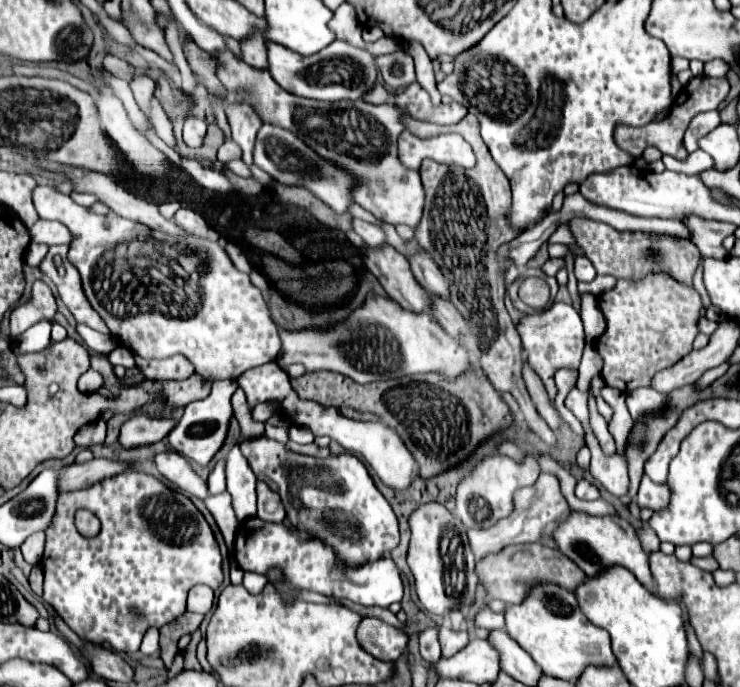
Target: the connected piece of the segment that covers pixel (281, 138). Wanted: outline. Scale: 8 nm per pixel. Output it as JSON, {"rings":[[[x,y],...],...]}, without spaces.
{"rings":[[[264,124],[256,136],[254,164],[282,184],[306,186],[312,194],[316,194],[322,202],[326,202],[334,212],[338,214],[348,212],[348,206],[352,202],[350,190],[354,186],[354,178],[350,178],[350,174],[346,174],[344,170],[338,170],[334,164],[326,162],[324,158],[318,158],[314,150],[310,150],[310,146],[306,146],[300,138],[294,138],[294,134],[288,134],[282,128]]]}

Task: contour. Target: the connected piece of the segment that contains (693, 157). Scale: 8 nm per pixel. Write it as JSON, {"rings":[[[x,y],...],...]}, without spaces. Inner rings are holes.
{"rings":[[[696,150],[692,154],[686,156],[686,160],[676,160],[674,158],[674,170],[676,172],[684,172],[684,174],[698,174],[702,170],[708,170],[712,168],[712,162],[710,162],[710,156],[702,150]]]}

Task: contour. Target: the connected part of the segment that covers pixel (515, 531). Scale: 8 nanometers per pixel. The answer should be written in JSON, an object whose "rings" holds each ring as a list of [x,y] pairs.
{"rings":[[[542,472],[540,478],[536,480],[536,484],[516,490],[514,510],[510,512],[510,516],[498,520],[490,528],[468,530],[468,538],[470,538],[470,546],[474,550],[474,556],[480,558],[482,554],[494,554],[494,550],[500,550],[500,546],[508,546],[508,544],[538,542],[550,530],[550,526],[554,526],[560,518],[564,518],[568,514],[568,510],[570,510],[570,506],[560,490],[560,480],[556,476]]]}

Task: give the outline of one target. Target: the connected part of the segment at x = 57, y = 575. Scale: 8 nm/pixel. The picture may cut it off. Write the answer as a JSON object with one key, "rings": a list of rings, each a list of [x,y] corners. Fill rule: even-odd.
{"rings":[[[128,468],[116,476],[102,478],[84,490],[64,492],[58,496],[56,512],[46,528],[46,544],[40,560],[44,568],[44,600],[60,614],[60,618],[82,638],[94,644],[106,642],[116,652],[134,654],[148,626],[164,626],[186,610],[188,590],[196,584],[218,588],[222,584],[222,556],[216,538],[198,512],[198,508],[180,492],[170,490],[158,478],[142,470]],[[86,508],[98,516],[102,528],[98,536],[84,538],[74,526],[74,512]],[[132,606],[140,608],[140,616],[132,614]]]}

